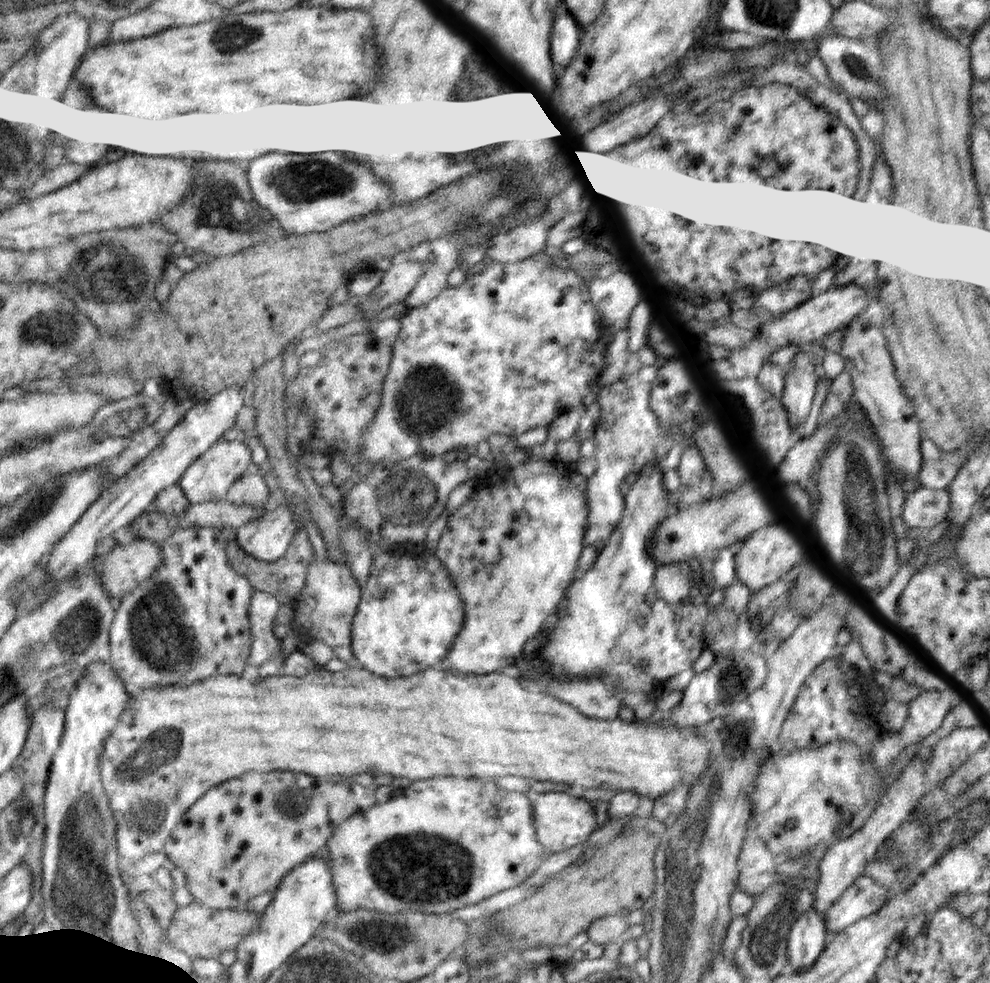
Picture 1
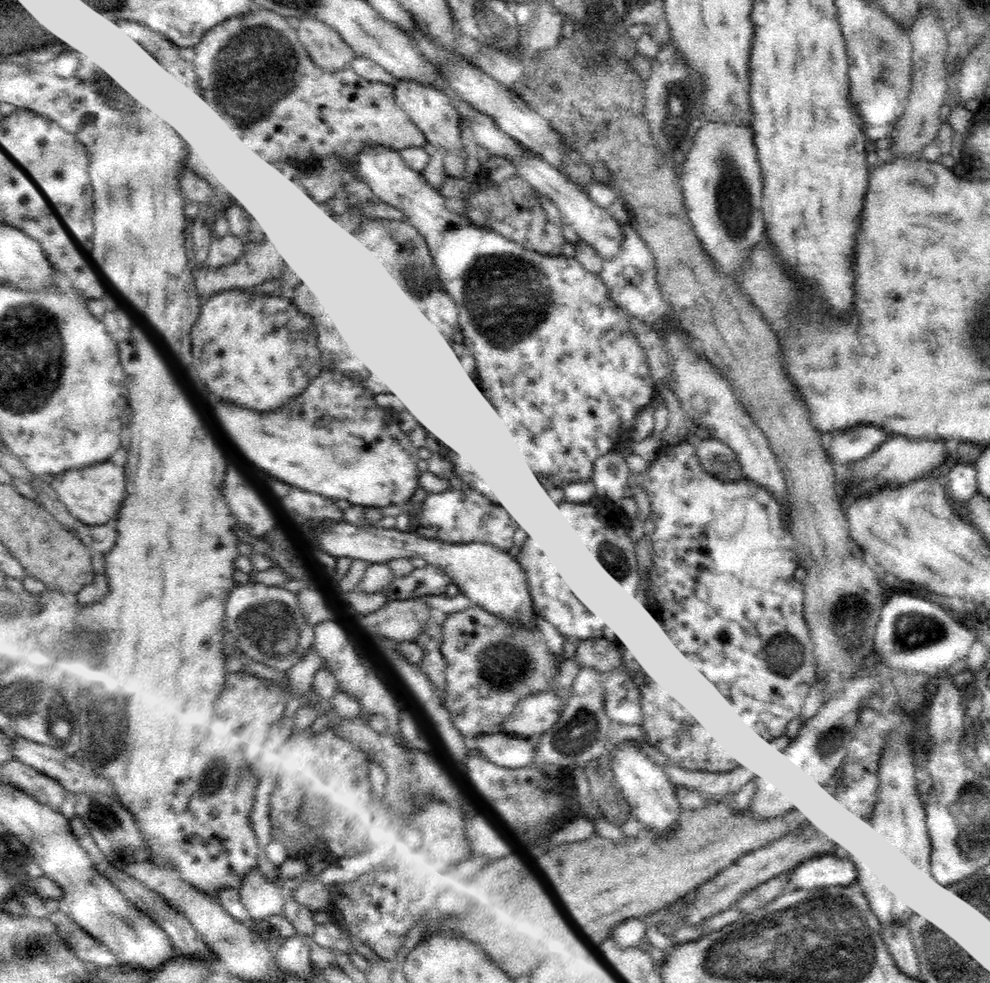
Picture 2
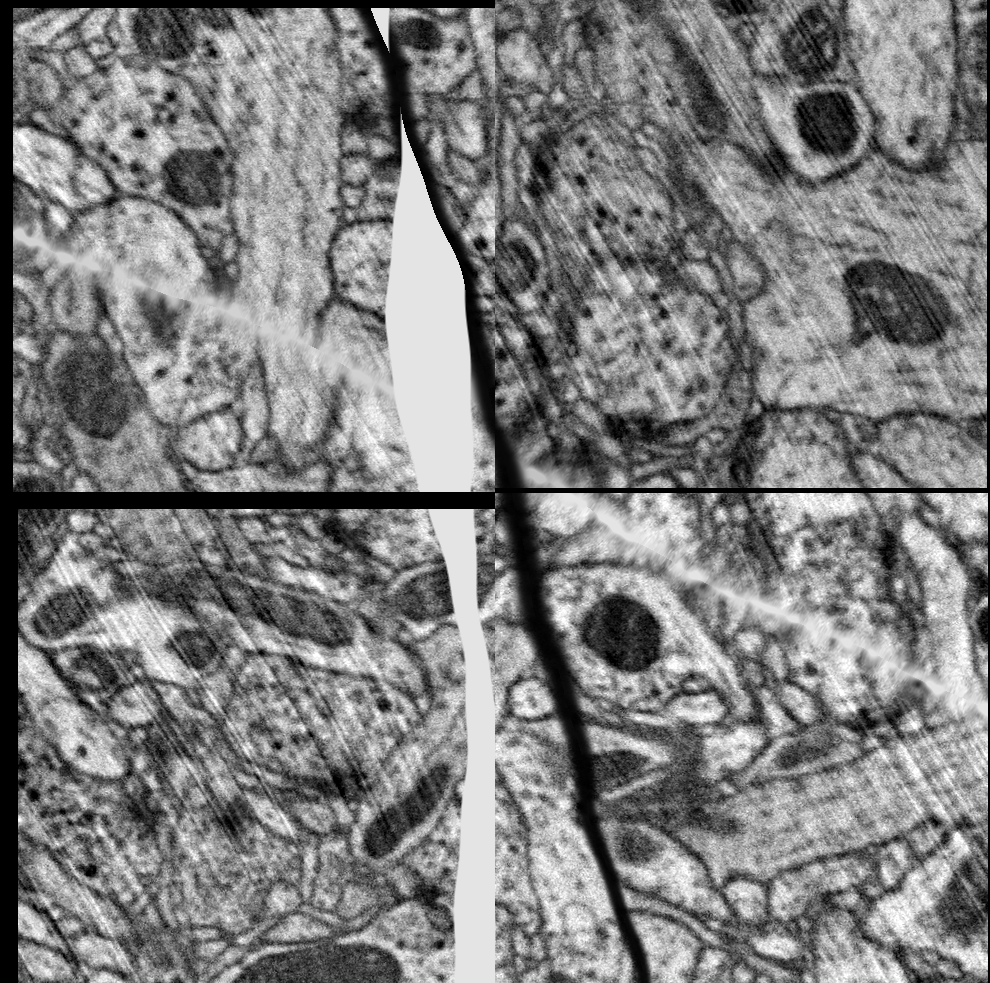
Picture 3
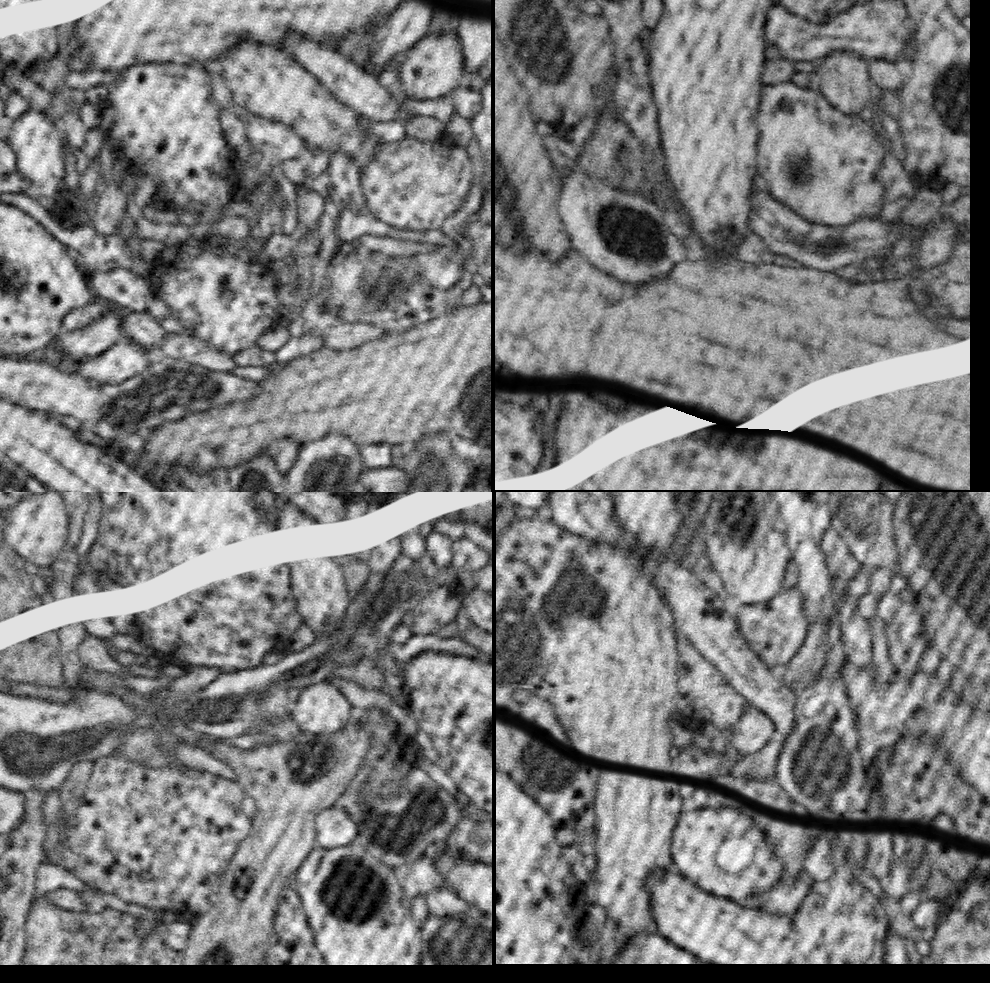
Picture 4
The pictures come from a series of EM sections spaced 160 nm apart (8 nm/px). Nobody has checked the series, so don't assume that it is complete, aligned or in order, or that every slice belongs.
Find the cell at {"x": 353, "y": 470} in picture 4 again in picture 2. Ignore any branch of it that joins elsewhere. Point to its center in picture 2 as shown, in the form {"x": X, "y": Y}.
{"x": 820, "y": 950}

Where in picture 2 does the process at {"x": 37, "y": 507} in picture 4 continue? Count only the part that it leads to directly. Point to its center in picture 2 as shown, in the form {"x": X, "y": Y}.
{"x": 94, "y": 493}

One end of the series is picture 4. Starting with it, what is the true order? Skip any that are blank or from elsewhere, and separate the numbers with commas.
4, 3, 1, 2

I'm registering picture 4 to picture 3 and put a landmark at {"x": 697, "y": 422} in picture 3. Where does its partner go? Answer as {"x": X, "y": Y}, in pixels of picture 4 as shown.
{"x": 60, "y": 72}

